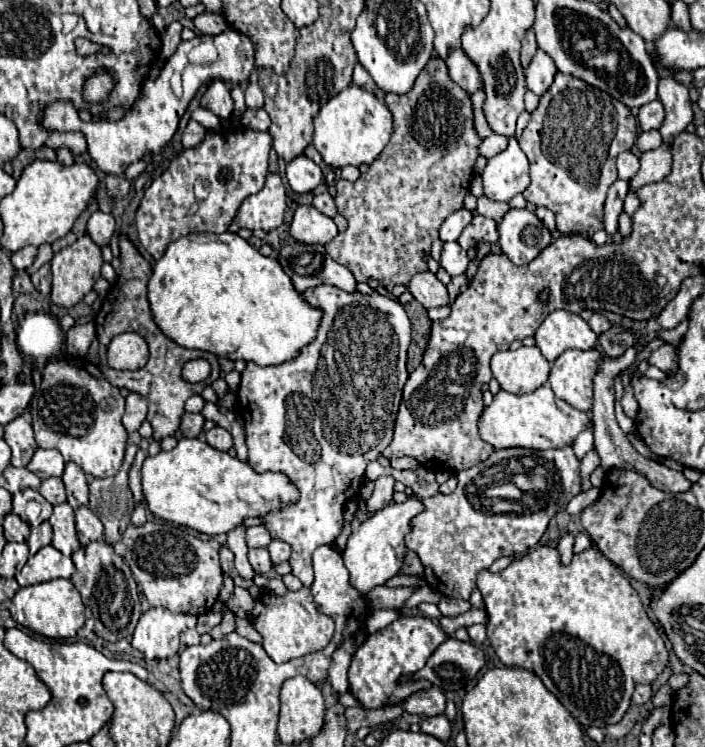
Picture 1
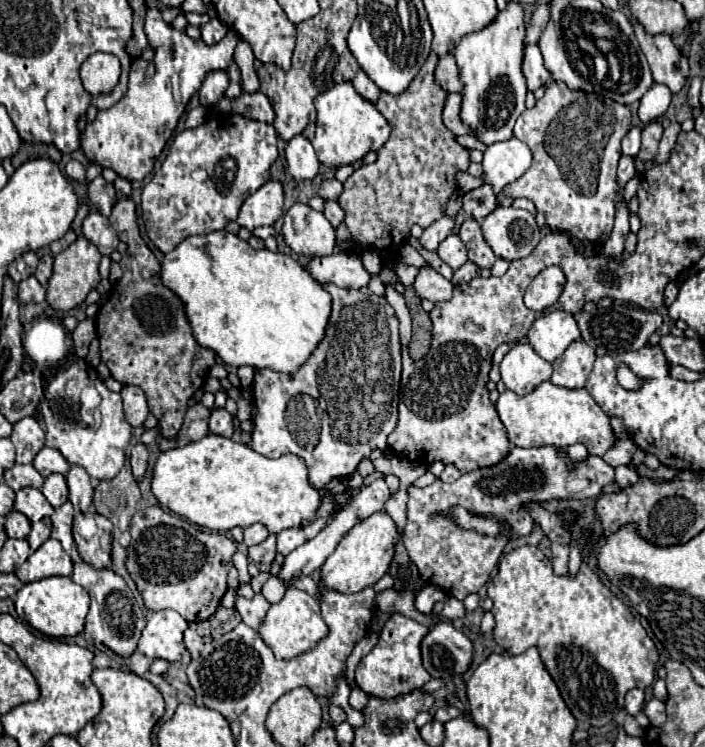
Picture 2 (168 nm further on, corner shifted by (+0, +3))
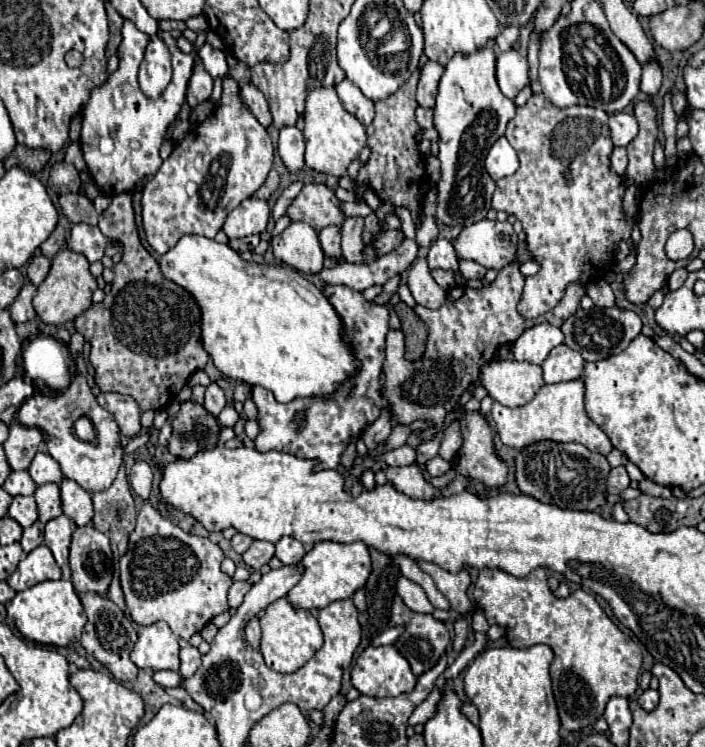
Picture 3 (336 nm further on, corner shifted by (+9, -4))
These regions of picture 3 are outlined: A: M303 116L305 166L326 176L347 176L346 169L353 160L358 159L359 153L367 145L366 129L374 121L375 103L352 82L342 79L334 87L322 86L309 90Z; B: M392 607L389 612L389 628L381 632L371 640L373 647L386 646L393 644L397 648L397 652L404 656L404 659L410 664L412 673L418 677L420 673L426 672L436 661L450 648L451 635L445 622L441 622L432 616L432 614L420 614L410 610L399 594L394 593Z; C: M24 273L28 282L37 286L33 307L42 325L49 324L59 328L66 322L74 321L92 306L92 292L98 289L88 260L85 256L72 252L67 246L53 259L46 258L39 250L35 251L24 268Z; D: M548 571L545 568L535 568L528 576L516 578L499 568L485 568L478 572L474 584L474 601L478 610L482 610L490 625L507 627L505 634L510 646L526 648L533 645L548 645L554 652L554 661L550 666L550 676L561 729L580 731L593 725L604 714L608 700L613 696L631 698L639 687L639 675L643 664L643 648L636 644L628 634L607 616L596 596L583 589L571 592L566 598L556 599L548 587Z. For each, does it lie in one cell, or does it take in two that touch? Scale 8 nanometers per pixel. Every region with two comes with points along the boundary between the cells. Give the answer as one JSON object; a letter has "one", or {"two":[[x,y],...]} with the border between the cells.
{"A":{"two":[[334,87],[339,102],[366,127]]},"B":{"two":[[389,627],[399,624],[403,628],[393,643]]},"C":{"two":[[51,259],[47,274],[37,287]]},"D":"one"}

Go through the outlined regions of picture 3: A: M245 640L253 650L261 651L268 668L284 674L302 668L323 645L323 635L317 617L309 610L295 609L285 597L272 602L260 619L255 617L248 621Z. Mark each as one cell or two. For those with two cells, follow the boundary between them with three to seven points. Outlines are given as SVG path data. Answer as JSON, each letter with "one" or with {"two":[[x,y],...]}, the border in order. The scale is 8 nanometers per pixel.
{"A":{"two":[[259,619],[258,623],[261,630],[259,649]]}}

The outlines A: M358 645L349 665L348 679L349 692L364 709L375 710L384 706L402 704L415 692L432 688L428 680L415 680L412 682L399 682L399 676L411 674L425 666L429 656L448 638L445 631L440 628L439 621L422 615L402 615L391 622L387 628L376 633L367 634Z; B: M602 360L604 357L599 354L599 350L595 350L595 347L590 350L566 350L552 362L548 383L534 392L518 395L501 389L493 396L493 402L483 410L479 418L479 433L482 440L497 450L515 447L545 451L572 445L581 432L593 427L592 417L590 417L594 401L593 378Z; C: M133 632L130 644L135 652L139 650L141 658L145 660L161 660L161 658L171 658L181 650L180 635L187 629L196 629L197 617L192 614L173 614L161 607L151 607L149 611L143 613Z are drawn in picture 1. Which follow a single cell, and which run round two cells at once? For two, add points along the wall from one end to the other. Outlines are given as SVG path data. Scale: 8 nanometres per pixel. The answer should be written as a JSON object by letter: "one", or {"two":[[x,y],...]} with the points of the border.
{"A":"one","B":{"two":[[548,382],[556,397],[589,413]]},"C":"one"}

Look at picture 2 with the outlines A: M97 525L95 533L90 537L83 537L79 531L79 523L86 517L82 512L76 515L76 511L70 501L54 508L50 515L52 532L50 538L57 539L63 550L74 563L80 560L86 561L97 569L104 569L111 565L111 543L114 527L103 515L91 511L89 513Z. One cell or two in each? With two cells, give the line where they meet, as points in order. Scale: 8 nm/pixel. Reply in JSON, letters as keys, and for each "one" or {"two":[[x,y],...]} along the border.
{"A":{"two":[[75,514],[71,525],[71,534],[78,555],[82,559]]}}

